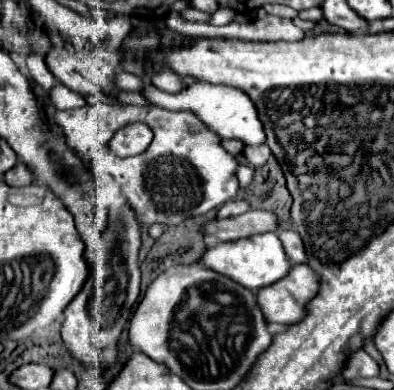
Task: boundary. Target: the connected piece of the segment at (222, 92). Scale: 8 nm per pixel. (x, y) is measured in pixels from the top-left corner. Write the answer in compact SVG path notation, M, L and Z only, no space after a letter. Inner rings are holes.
M196 82L186 86L182 92L178 94L168 94L158 90L156 86L148 86L144 90L144 96L160 106L160 108L168 108L168 110L188 110L192 114L196 114L212 132L216 132L220 138L234 138L244 142L246 146L260 146L266 142L264 130L262 130L262 122L258 120L258 112L254 108L254 104L250 102L250 98L232 86L224 86L224 84L206 84L206 82Z

